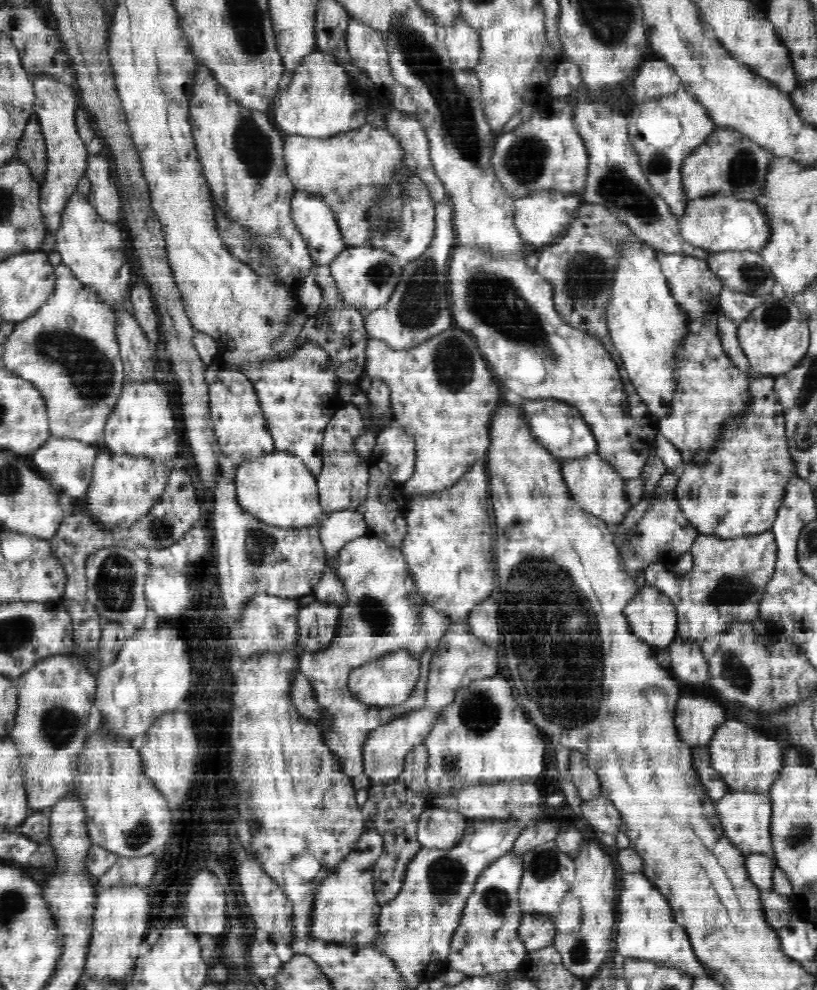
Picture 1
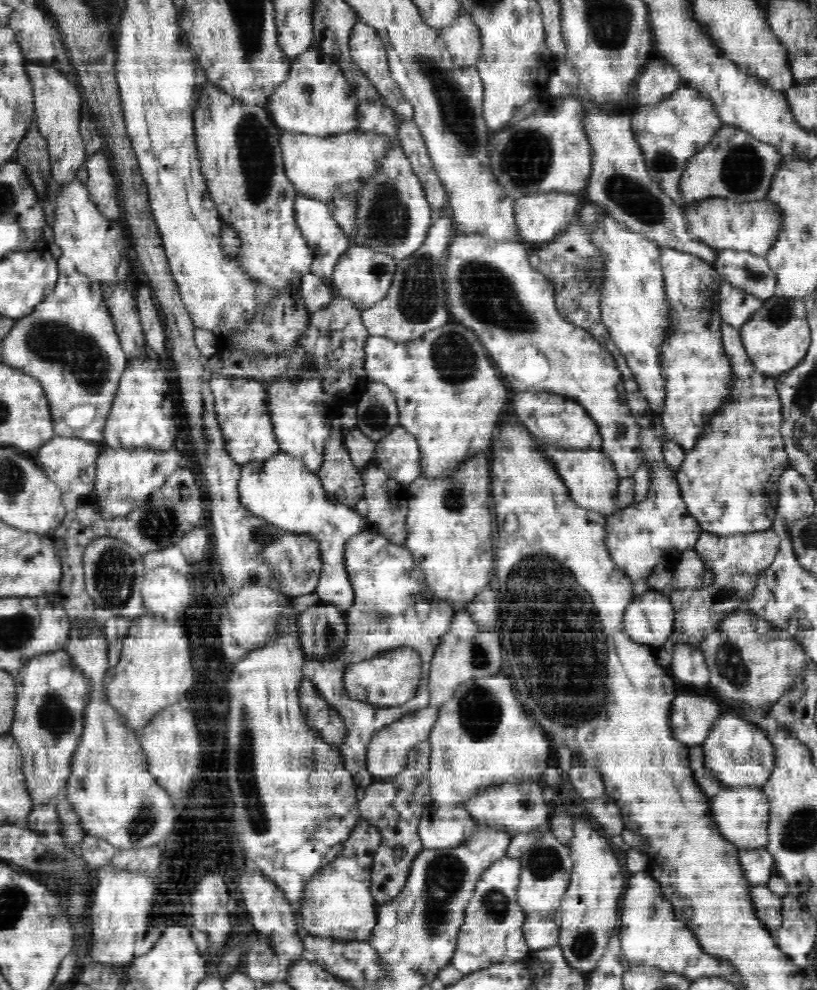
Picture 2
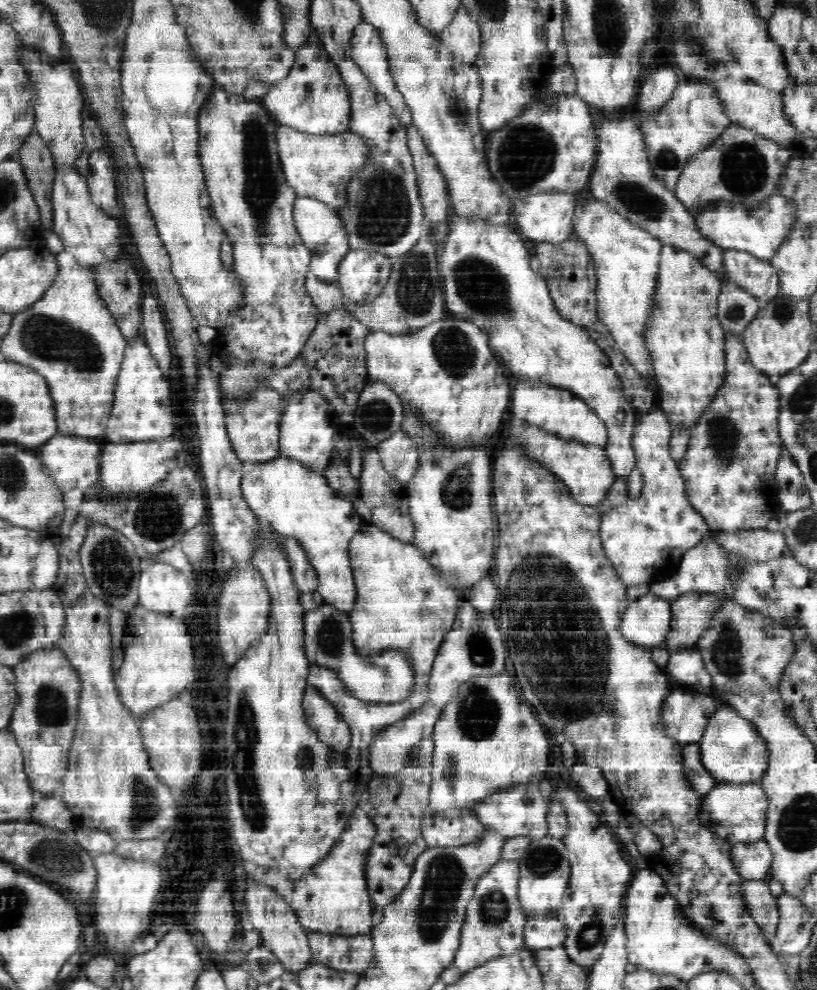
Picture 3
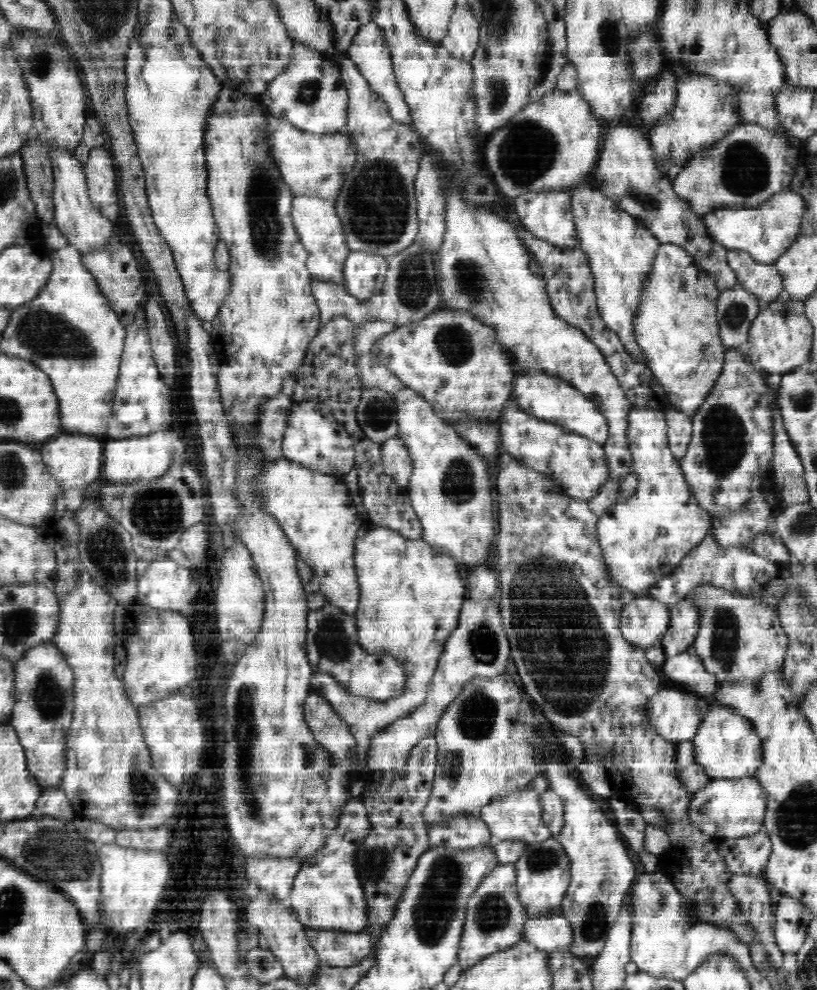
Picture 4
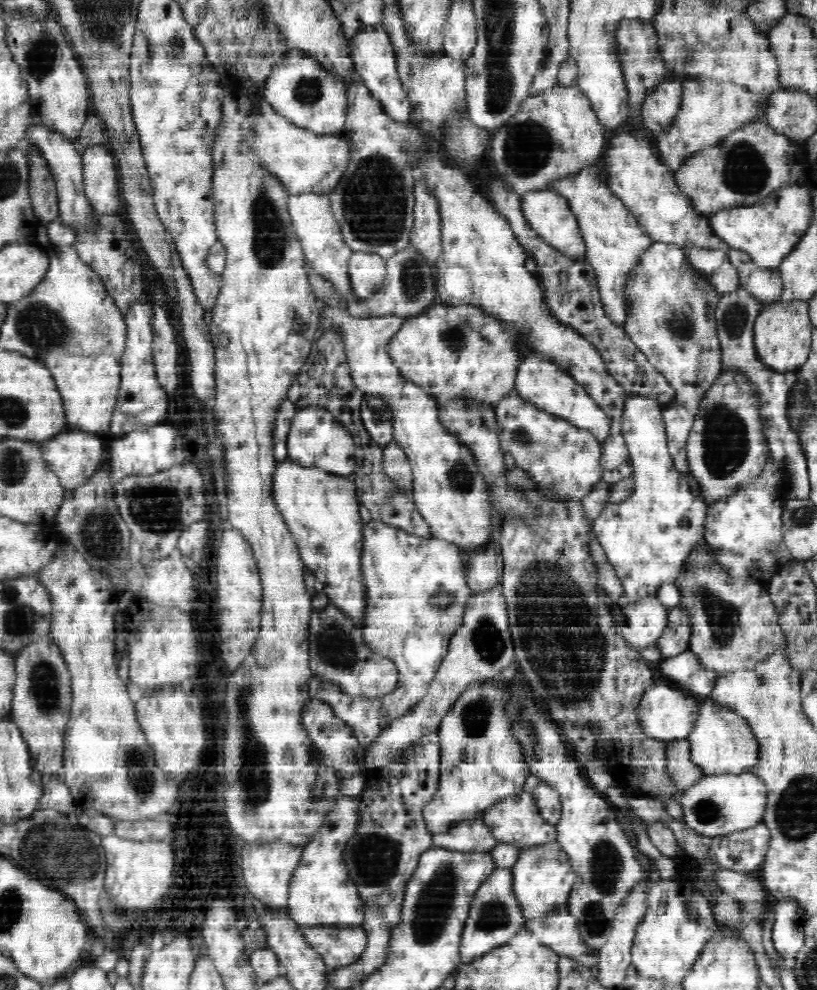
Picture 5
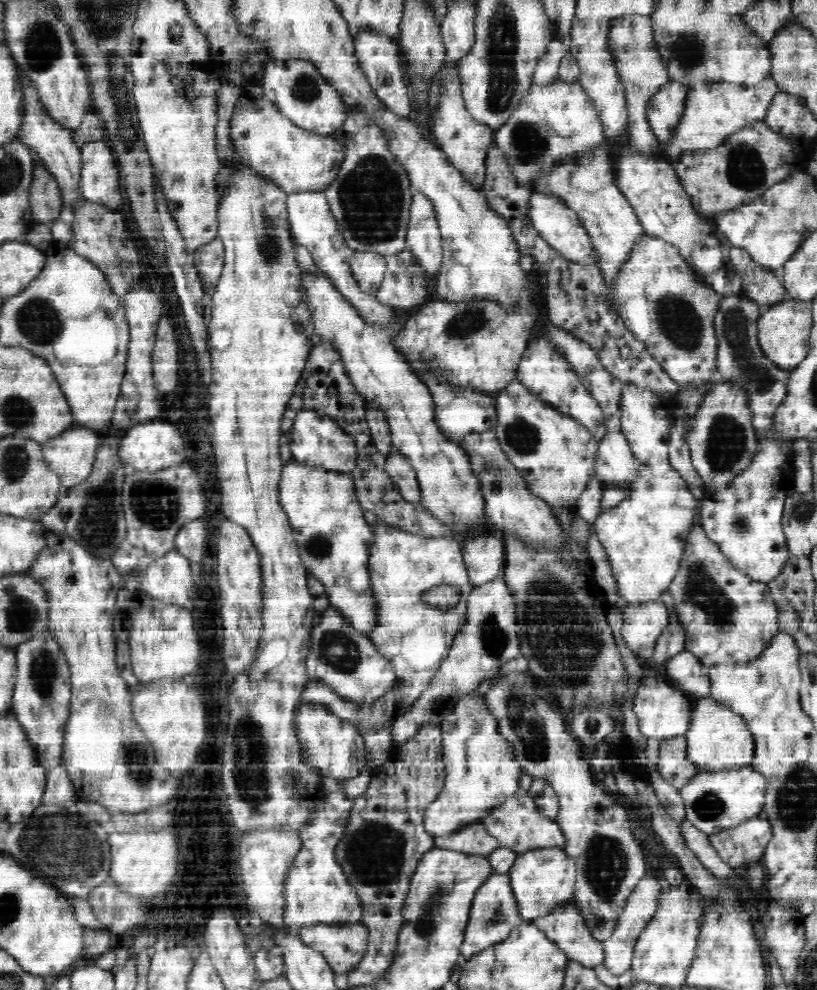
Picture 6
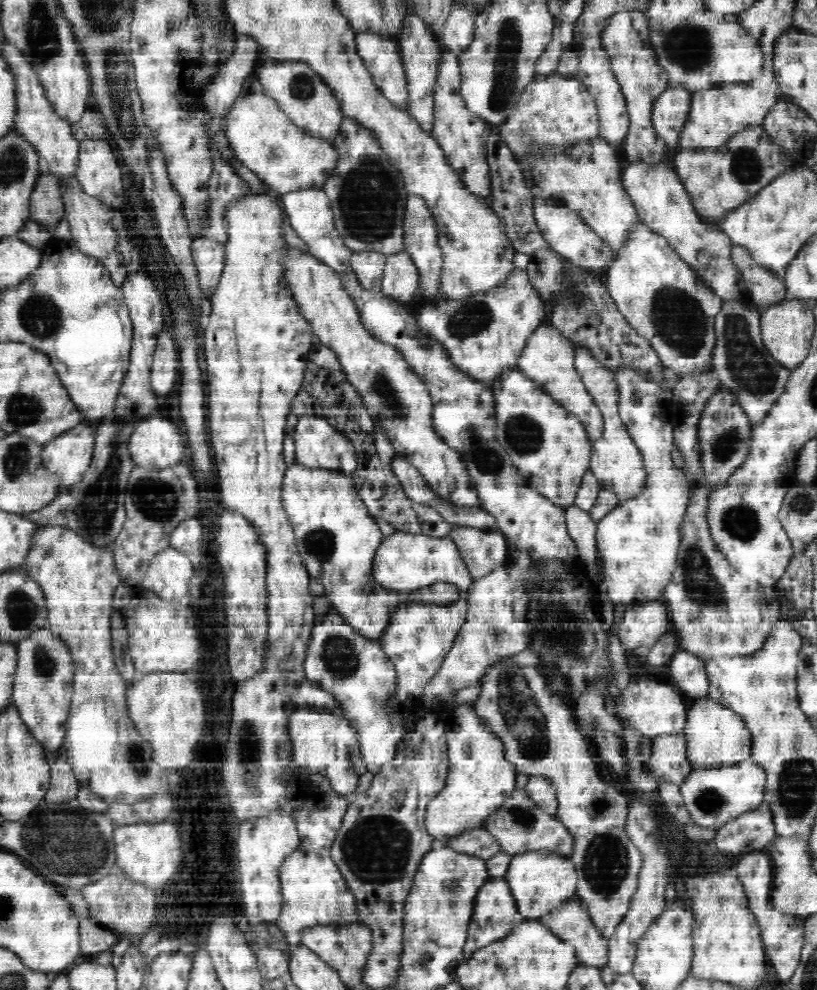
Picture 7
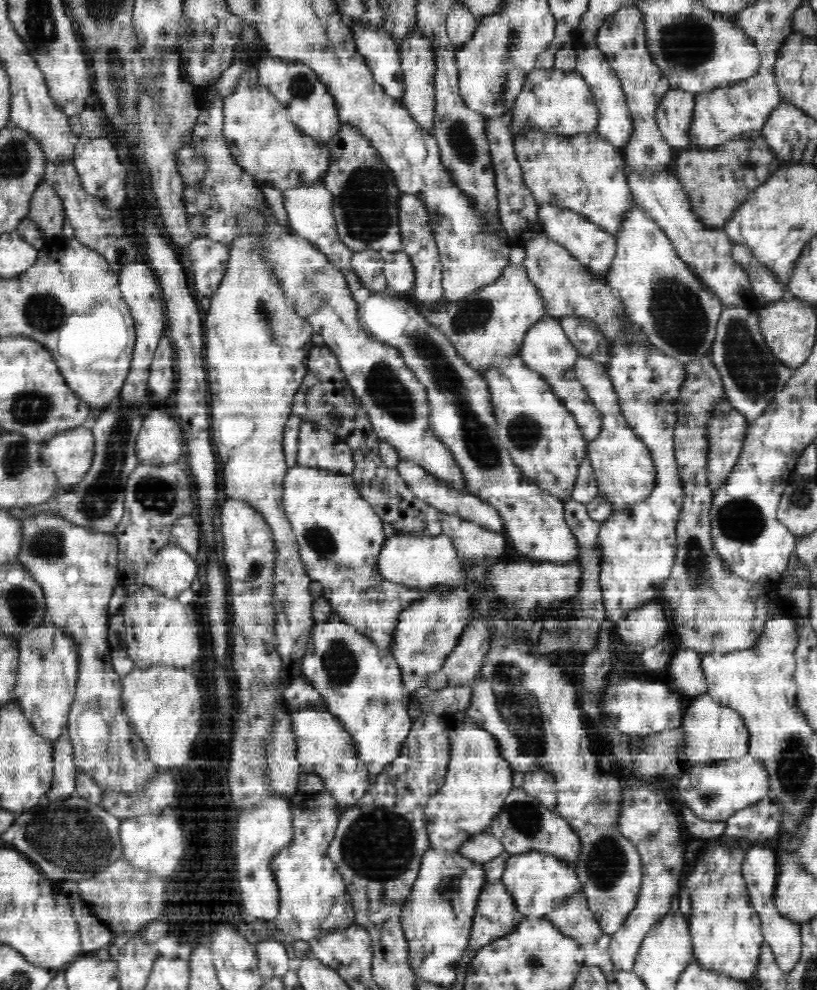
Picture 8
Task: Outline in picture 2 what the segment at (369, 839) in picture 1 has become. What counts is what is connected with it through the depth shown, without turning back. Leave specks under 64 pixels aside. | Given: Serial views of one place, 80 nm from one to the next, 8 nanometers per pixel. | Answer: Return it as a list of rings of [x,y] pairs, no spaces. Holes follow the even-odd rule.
[[[360,818],[342,844],[341,852],[306,882],[302,896],[298,898],[297,909],[299,924],[304,932],[344,941],[370,939],[378,911],[370,890],[370,870],[380,839],[378,828]]]

